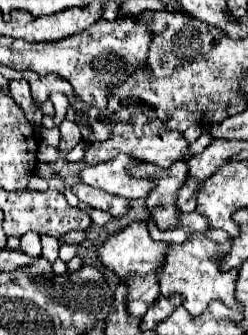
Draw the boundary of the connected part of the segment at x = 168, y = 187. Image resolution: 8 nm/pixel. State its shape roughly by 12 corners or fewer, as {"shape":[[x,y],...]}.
{"shape":[[185,161],[159,169],[143,163],[137,177],[153,177],[157,187],[147,197],[155,225],[179,227],[177,193],[185,185]]}

